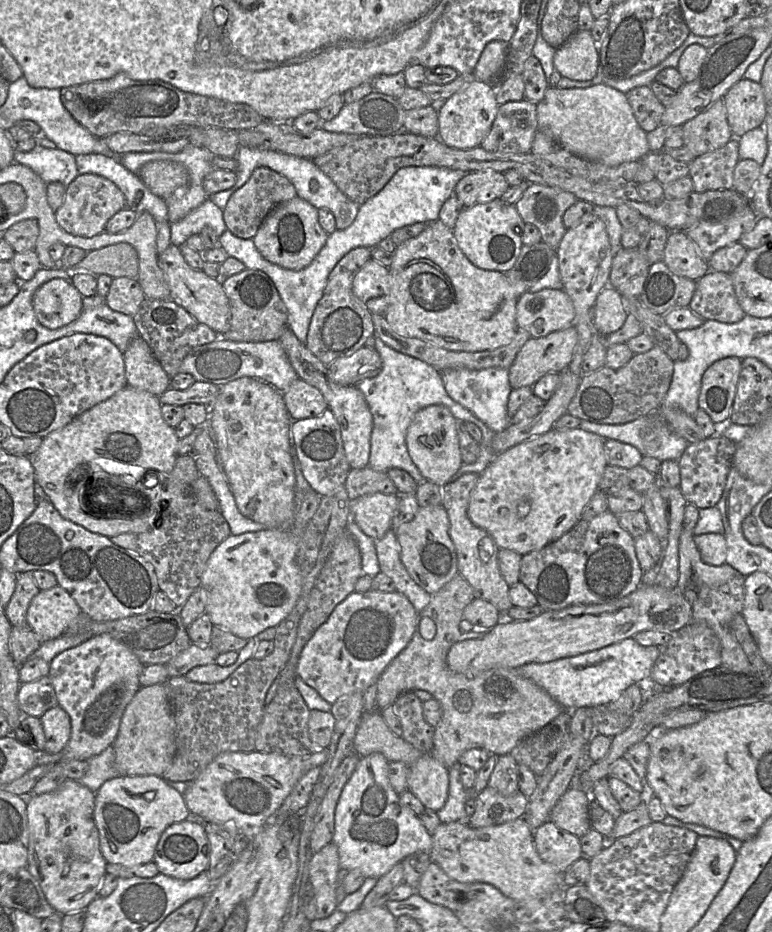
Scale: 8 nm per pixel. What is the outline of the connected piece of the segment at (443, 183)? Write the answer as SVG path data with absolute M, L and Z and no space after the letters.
M410 166L399 169L381 191L360 206L359 212L352 225L344 230L336 229L333 233L329 234L325 245L313 261L308 266L298 271L283 268L266 260L257 250L253 239L239 238L228 229L222 233L218 238L218 241L220 246L230 257L234 257L241 261L247 269L261 270L270 277L288 310L288 327L292 330L298 340L304 344L307 339L312 315L317 303L323 295L324 289L327 285L328 276L336 264L348 252L355 248L374 248L378 246L382 240L390 238L391 234L399 228L418 222L427 225L428 223L437 220L443 204L447 199L454 195L455 186L467 173L469 172L441 167Z

